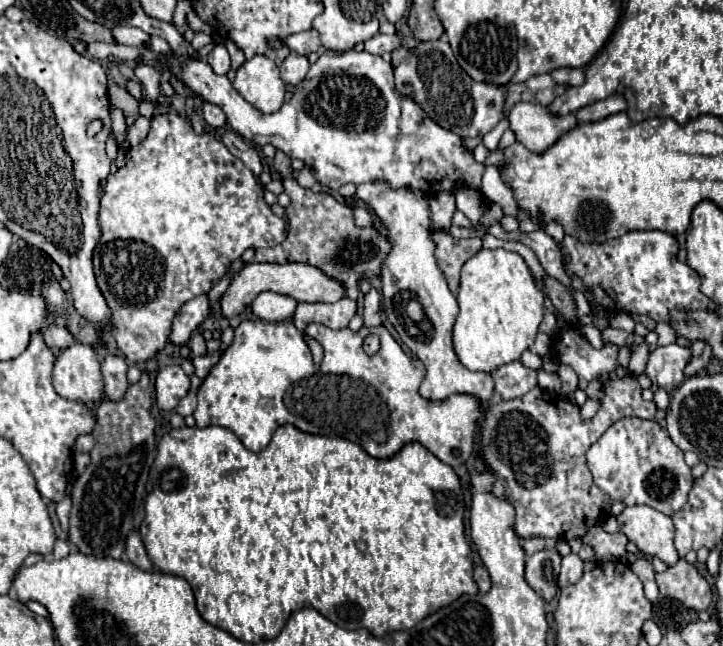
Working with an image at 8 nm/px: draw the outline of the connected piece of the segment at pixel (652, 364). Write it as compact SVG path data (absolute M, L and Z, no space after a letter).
M679 344L661 346L655 352L651 352L645 374L651 378L655 386L671 392L683 382L685 364L689 364L691 358L693 358L693 352L687 346L679 346Z

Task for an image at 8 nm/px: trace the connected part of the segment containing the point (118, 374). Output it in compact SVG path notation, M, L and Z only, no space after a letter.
M107 354L101 364L101 372L103 372L103 380L105 380L105 396L115 402L117 402L117 398L123 398L125 390L129 388L125 360L121 356Z

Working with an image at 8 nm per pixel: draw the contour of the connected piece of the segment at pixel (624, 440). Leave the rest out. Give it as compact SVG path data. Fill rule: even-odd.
M621 418L587 450L587 464L593 482L625 506L645 504L667 516L675 514L685 502L693 486L691 468L685 464L683 452L673 444L667 430L655 420Z

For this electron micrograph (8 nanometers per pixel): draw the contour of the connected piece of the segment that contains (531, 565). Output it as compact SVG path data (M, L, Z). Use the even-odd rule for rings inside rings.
M541 550L527 558L525 580L547 602L551 602L559 590L557 576L561 568L561 556L557 550Z

